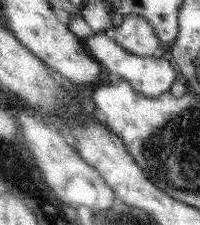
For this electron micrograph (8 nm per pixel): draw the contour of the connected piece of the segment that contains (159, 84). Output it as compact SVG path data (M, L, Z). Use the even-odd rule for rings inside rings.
M104 32L92 33L84 39L85 51L93 57L100 65L106 76L115 74L125 80L137 93L145 94L147 97L157 97L162 93L170 91L170 85L175 79L175 70L169 65L169 61L162 57L136 56L125 49L121 49L117 43L108 38Z

